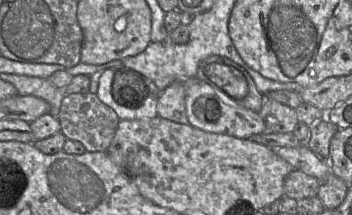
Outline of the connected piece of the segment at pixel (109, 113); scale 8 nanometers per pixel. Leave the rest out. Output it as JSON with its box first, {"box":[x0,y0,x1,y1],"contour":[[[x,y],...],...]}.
{"box":[58,92,120,152],"contour":[[[91,92],[64,95],[58,119],[61,124],[61,132],[65,137],[79,141],[89,152],[106,152],[120,121],[116,112]]]}

